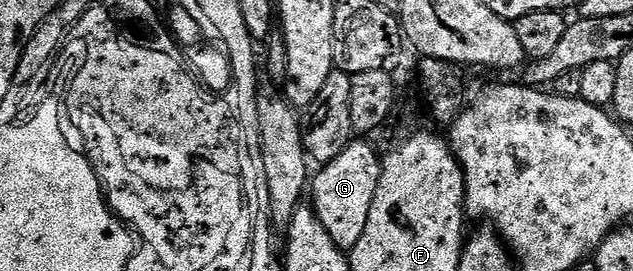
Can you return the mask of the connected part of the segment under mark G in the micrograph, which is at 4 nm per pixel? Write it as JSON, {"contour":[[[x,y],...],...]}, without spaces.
{"contour":[[[364,138],[353,139],[352,143],[338,154],[329,164],[319,169],[320,173],[310,180],[310,204],[315,208],[316,216],[326,226],[326,234],[334,238],[338,247],[351,250],[362,238],[362,230],[366,230],[366,218],[370,218],[370,202],[374,202],[374,190],[378,190],[381,157],[376,157],[374,149]]]}

